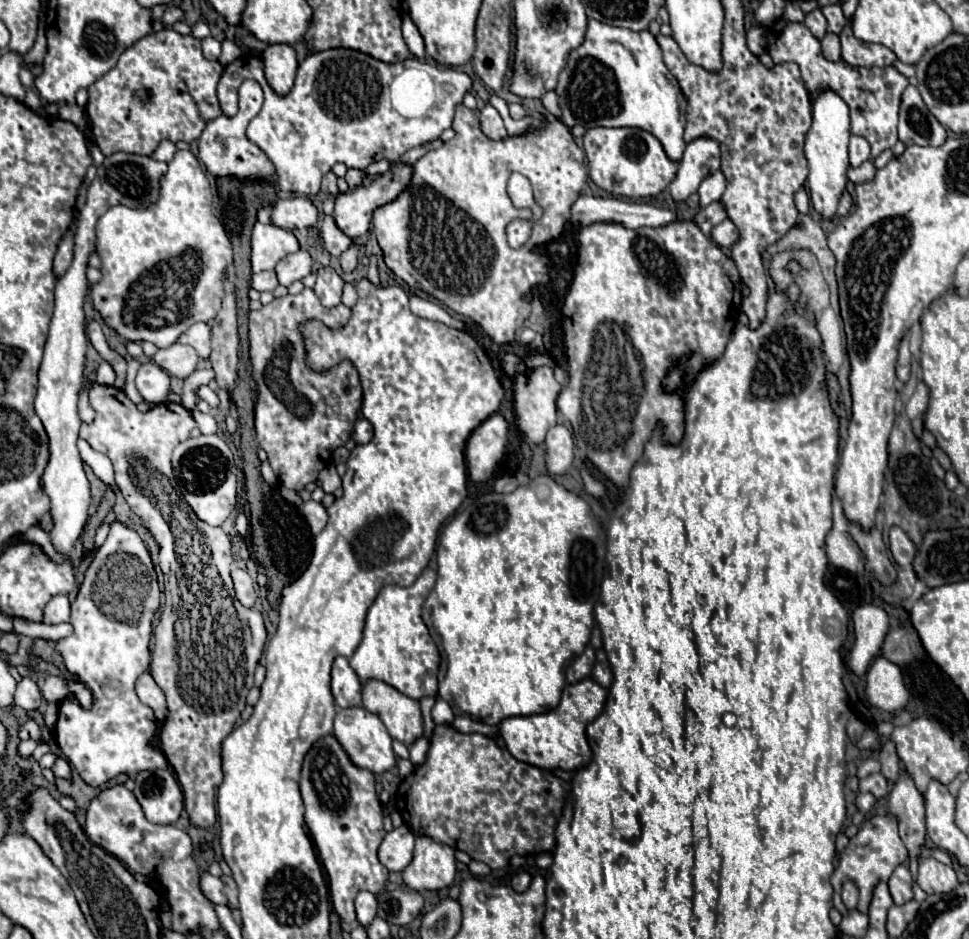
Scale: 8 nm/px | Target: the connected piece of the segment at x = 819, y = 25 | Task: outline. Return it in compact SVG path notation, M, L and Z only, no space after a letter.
M818 8L806 16L804 24L810 28L810 32L812 32L812 34L814 34L818 40L822 40L822 38L824 38L826 28L828 28L828 22L826 22L824 14L822 14Z

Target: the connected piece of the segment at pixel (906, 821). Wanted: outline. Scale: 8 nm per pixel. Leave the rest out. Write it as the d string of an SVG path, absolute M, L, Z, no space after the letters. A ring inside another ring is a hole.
M908 774L900 776L898 782L892 786L892 792L888 796L888 808L890 808L890 814L898 820L900 838L910 854L910 874L914 878L914 886L912 886L914 900L922 902L926 898L926 892L916 884L916 870L918 870L918 858L926 842L926 820L924 820L926 814L924 814L924 798L916 790Z

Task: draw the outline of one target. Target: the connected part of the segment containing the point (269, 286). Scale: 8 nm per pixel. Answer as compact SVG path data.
M274 270L258 272L252 276L252 288L258 292L272 292L276 286L278 286L278 278Z

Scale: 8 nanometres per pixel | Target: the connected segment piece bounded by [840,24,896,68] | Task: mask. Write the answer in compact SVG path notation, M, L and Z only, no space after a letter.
M850 24L844 26L840 34L840 42L842 42L842 60L852 66L868 66L868 68L870 66L892 66L892 62L896 60L890 48L882 44L868 44L868 42L854 38Z

